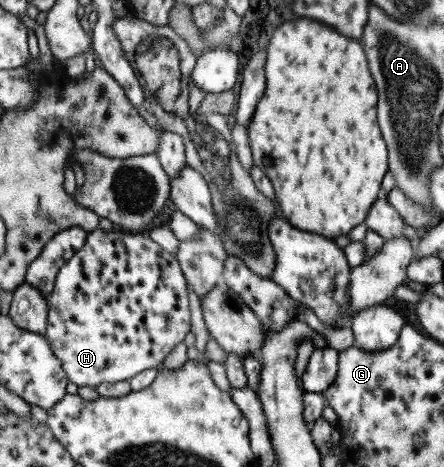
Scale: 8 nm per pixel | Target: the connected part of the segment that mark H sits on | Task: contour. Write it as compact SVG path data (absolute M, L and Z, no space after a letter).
M100 228L87 232L85 243L59 268L54 279L52 292L46 297L47 315L44 338L52 354L59 360L61 370L67 381L77 387L97 387L99 384L114 384L117 381L129 380L133 375L145 369L156 368L163 358L189 333L189 307L187 306L186 279L178 261L173 254L158 247L145 235L126 232L102 231Z

